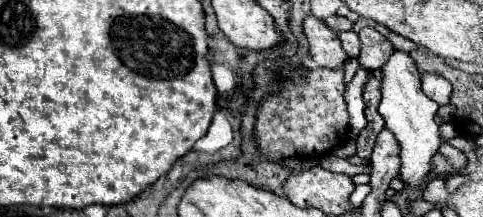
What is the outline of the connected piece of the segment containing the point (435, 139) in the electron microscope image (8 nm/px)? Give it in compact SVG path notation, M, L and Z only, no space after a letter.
M394 50L388 62L382 66L382 102L380 114L386 120L386 128L396 136L400 144L400 176L408 186L422 186L430 180L432 172L432 156L438 152L442 144L438 124L434 116L438 112L438 104L432 102L420 88L420 72L416 62L410 58L408 52Z

